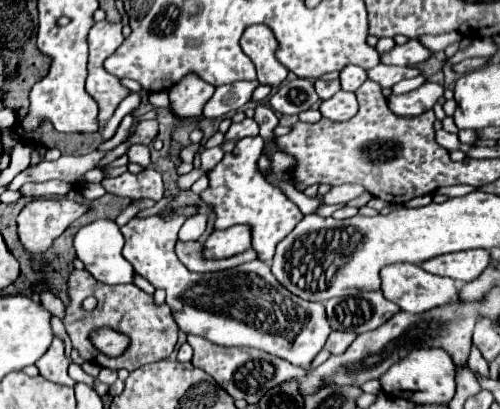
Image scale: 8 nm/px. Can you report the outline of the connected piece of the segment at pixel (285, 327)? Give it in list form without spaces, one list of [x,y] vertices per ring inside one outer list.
[[[144,217],[144,219],[132,219],[122,227],[122,235],[126,237],[124,245],[124,259],[132,263],[138,275],[148,279],[156,289],[166,291],[166,305],[172,309],[174,321],[180,331],[192,333],[192,335],[202,335],[218,345],[226,347],[256,347],[262,351],[268,351],[280,359],[286,359],[294,365],[308,367],[312,359],[318,355],[318,351],[324,347],[328,335],[330,335],[330,325],[326,319],[326,311],[322,303],[310,303],[294,293],[290,293],[286,287],[282,287],[276,277],[270,271],[270,265],[264,261],[250,261],[242,263],[232,269],[224,271],[214,271],[214,273],[192,273],[188,271],[180,259],[176,257],[175,244],[178,239],[178,232],[185,222],[184,217],[173,217],[166,220],[162,217]]]

